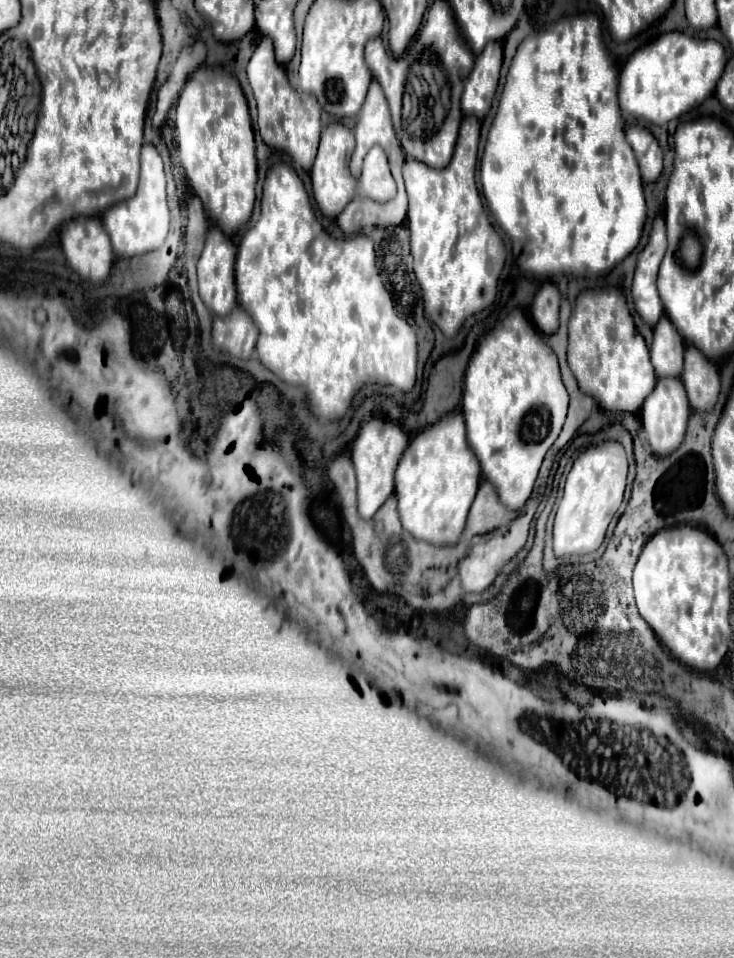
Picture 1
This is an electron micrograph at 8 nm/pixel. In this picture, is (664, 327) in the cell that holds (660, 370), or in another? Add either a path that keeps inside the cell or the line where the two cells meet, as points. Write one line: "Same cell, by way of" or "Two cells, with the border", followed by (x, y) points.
Same cell, by way of (663, 345)

